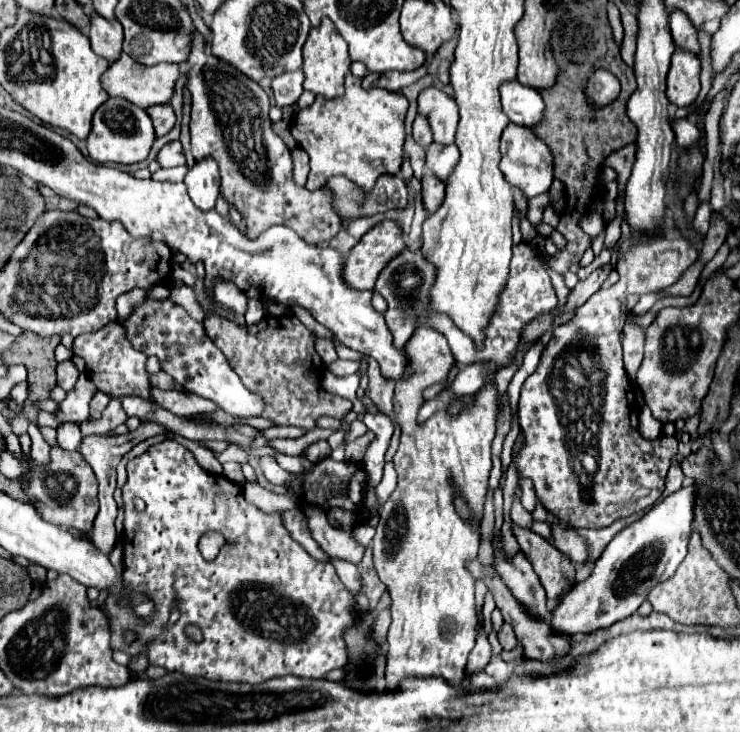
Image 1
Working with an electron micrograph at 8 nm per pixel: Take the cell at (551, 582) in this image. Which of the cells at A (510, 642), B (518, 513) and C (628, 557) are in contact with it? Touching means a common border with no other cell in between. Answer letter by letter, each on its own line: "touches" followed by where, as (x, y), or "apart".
A: apart
B: touches (521, 526)
C: touches (571, 590)

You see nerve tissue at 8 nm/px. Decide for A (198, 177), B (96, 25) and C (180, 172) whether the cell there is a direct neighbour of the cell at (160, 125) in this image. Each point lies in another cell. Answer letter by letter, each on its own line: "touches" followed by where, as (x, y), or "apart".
A: apart
B: apart
C: apart

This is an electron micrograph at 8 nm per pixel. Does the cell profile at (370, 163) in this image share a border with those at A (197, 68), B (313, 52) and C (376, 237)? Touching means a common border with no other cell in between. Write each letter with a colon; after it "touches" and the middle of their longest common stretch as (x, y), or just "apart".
A: touches (312, 190)
B: touches (331, 97)
C: apart

